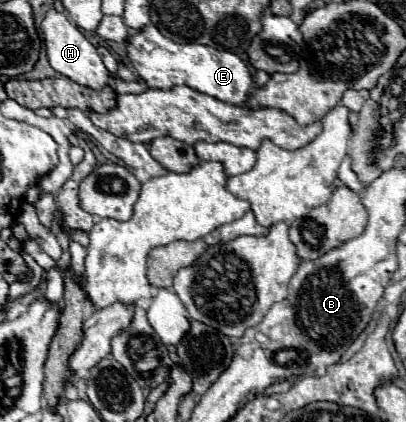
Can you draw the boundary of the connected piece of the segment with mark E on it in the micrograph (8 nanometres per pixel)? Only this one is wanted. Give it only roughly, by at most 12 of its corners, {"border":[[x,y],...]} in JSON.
{"border":[[148,25],[128,59],[152,89],[188,85],[244,105],[254,87],[236,53],[174,43]]}

